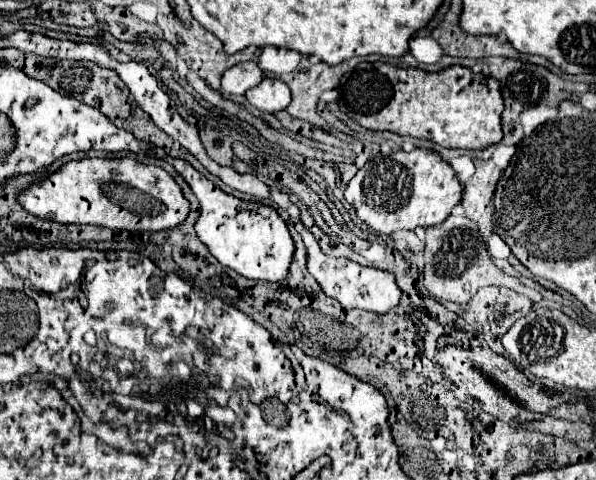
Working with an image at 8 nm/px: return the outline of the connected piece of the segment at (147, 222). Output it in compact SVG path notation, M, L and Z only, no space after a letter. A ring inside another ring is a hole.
M131 157L71 161L39 185L23 191L19 203L29 213L61 225L97 225L129 233L175 229L191 211L191 203L167 171L137 163Z

